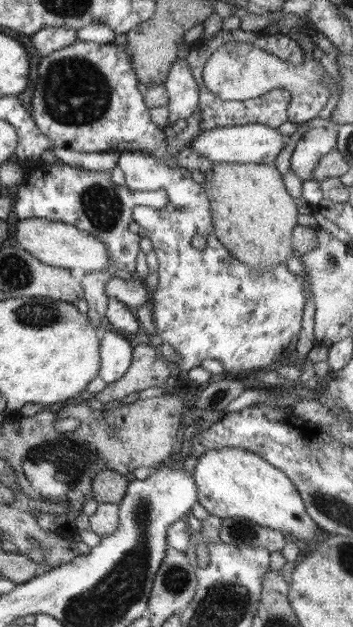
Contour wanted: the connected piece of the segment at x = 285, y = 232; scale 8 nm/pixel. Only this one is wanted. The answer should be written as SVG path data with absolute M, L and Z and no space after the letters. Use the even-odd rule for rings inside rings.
M214 163L204 175L202 186L210 201L214 234L234 258L252 268L263 268L300 255L292 246L298 205L286 191L274 163Z

